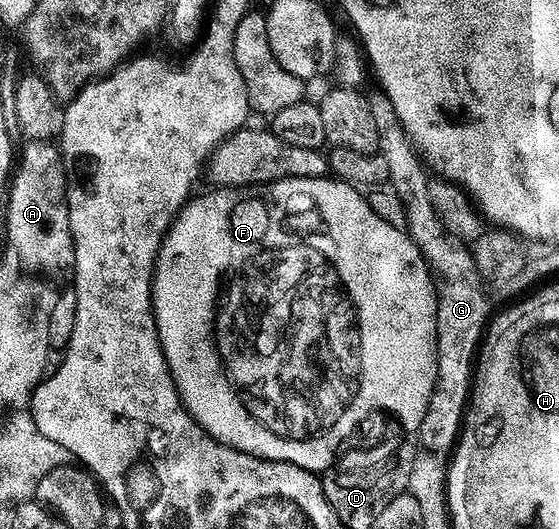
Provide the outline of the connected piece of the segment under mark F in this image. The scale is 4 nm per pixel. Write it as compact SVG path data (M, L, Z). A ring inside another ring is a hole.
M332 176L283 178L271 183L267 188L260 188L252 193L244 188L212 188L209 194L204 194L201 198L199 196L193 197L177 215L176 221L172 223L171 229L165 235L164 243L160 246L160 252L156 257L156 272L152 275L152 311L156 317L160 347L166 356L168 371L172 374L176 390L179 392L180 400L187 408L188 414L199 424L205 434L218 439L223 446L241 450L243 454L253 454L256 458L265 458L275 462L289 462L302 470L323 472L331 467L335 459L332 454L332 446L338 445L340 438L344 438L344 434L348 434L348 430L352 430L353 424L360 418L364 418L364 414L374 412L376 406L388 406L388 411L391 412L397 423L400 421L406 429L414 432L419 431L419 419L426 416L428 397L432 394L432 389L436 383L436 296L438 286L434 281L432 271L428 268L427 260L420 255L420 250L413 244L412 239L405 234L405 231L399 225L397 225L398 227L391 226L382 215L375 214L372 211L371 204L359 193L363 194L355 185L347 184Z

